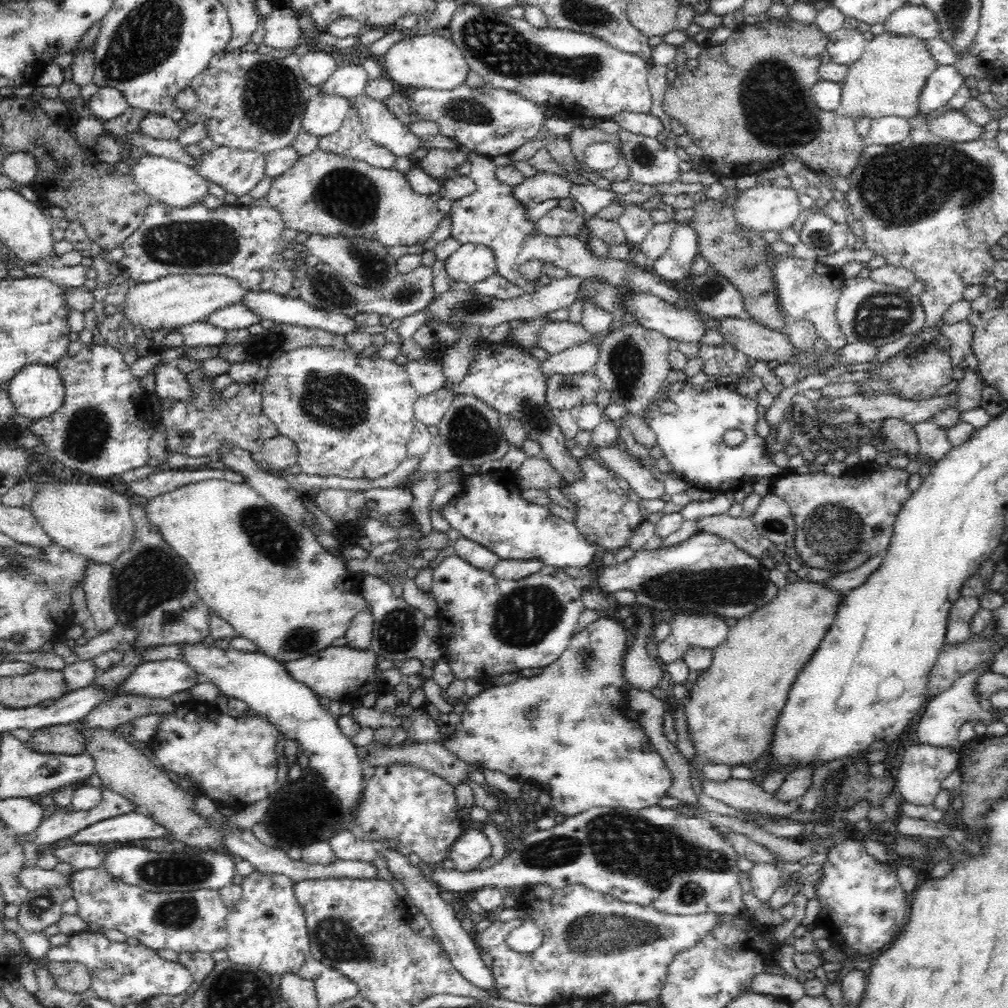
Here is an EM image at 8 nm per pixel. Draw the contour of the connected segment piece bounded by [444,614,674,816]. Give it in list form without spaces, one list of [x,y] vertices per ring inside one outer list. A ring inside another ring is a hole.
[[[606,614],[605,617],[588,624],[584,630],[574,632],[572,639],[569,641],[568,649],[561,654],[560,658],[548,666],[544,666],[540,675],[532,677],[519,677],[514,682],[504,685],[493,685],[484,688],[478,695],[469,698],[466,703],[466,712],[462,714],[462,726],[448,735],[448,740],[444,740],[444,747],[454,753],[456,757],[462,759],[468,764],[484,764],[488,770],[498,770],[508,774],[512,779],[520,781],[532,780],[536,781],[544,790],[550,793],[552,797],[552,806],[560,814],[564,816],[572,816],[596,807],[622,807],[631,811],[642,810],[656,806],[664,796],[667,796],[667,790],[674,783],[674,776],[671,774],[670,768],[667,767],[663,756],[656,750],[646,733],[642,730],[642,725],[630,722],[630,718],[626,718],[624,710],[616,710],[616,708],[624,708],[624,699],[626,694],[633,686],[624,678],[623,663],[624,656],[628,654],[628,636],[626,636],[626,628],[620,624],[620,619],[615,614]]]

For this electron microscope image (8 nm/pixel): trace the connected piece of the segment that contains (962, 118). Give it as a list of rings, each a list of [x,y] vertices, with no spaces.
[[[948,111],[935,114],[926,123],[927,129],[940,139],[956,143],[981,140],[983,128],[970,121],[961,111]]]

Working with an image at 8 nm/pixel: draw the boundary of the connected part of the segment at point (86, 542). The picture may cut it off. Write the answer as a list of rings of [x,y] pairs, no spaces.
[[[48,482],[40,492],[33,492],[29,502],[32,514],[53,542],[85,559],[95,560],[98,564],[113,564],[132,544],[132,498],[126,498],[126,494],[116,494],[96,483]]]

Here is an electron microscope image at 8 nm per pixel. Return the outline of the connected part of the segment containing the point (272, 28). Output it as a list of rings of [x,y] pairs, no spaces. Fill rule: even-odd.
[[[276,8],[266,16],[263,44],[275,50],[288,50],[301,44],[299,13],[288,8]]]

